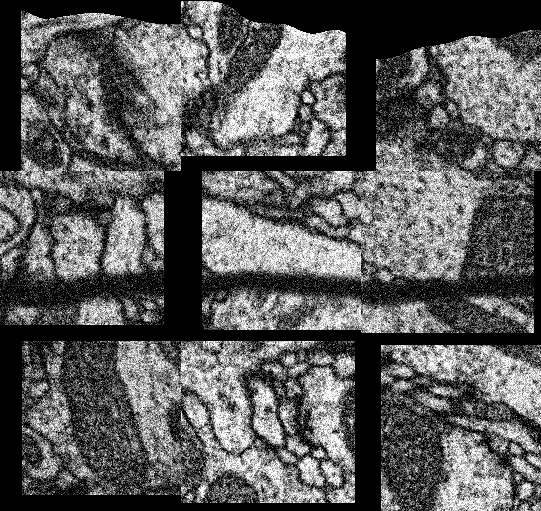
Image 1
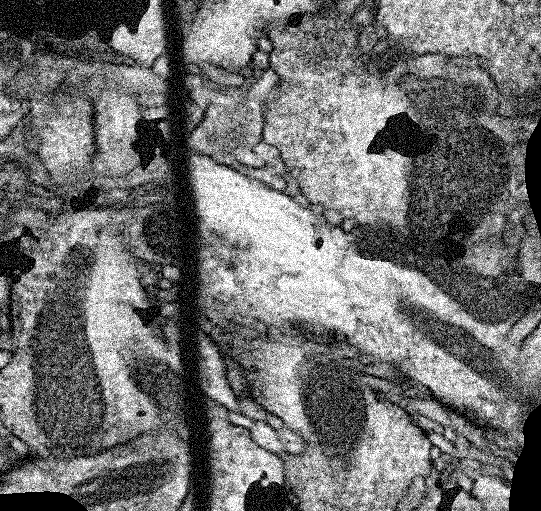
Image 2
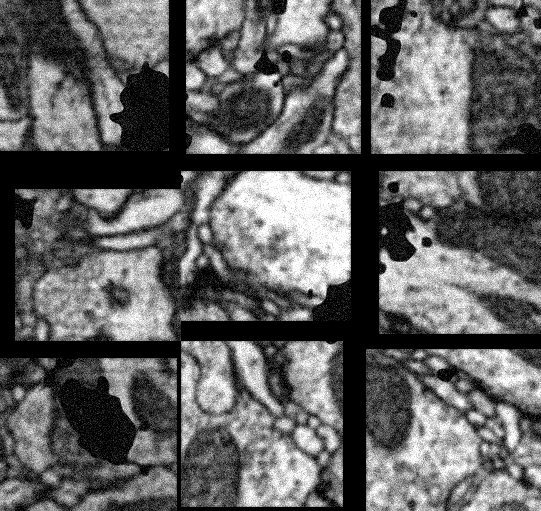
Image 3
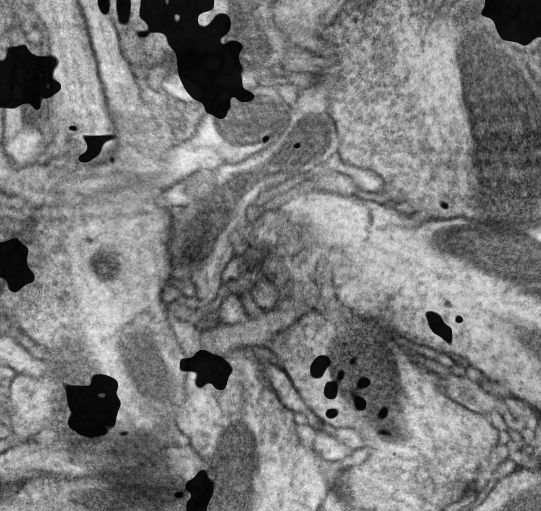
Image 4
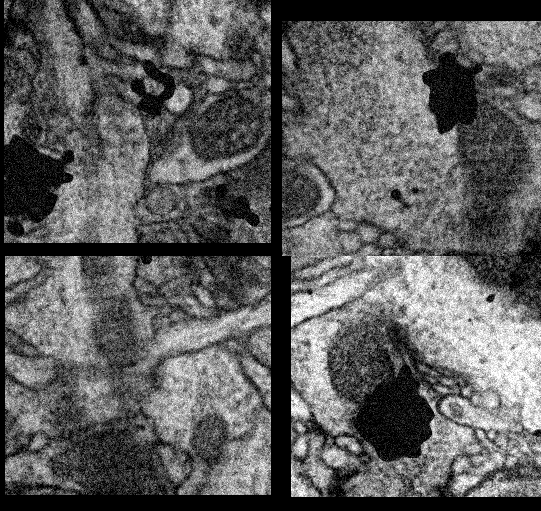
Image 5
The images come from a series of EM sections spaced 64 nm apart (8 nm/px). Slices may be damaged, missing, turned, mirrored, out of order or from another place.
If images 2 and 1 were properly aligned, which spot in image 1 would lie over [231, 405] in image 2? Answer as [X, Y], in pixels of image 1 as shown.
[283, 443]

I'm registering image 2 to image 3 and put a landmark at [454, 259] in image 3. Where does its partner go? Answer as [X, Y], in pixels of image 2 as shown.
[402, 281]

